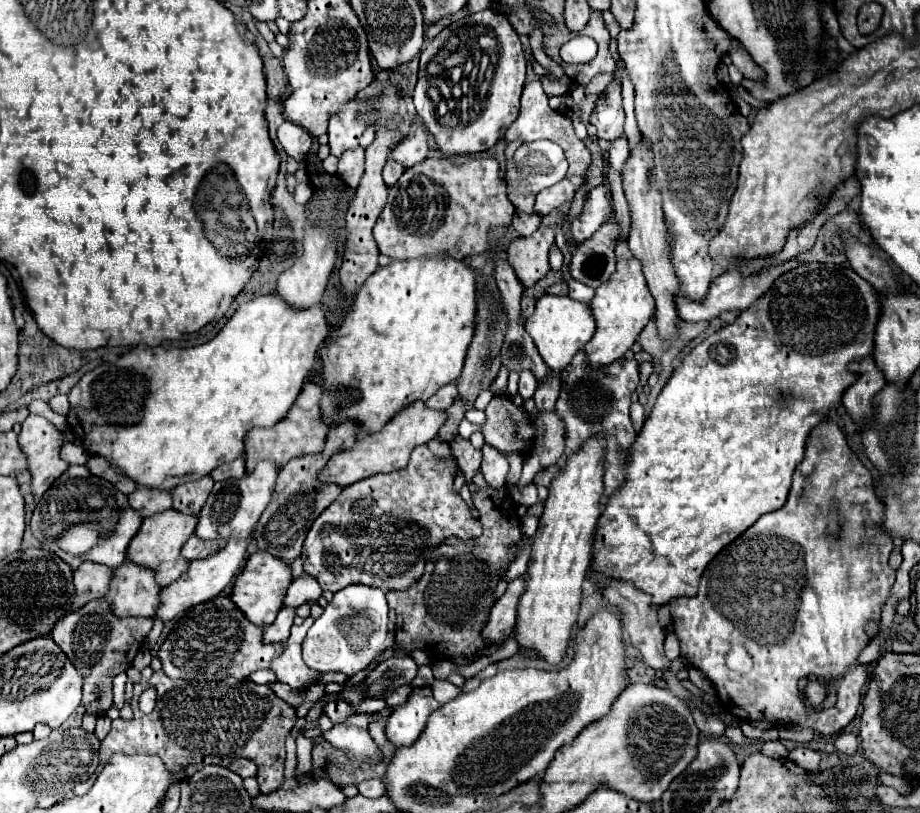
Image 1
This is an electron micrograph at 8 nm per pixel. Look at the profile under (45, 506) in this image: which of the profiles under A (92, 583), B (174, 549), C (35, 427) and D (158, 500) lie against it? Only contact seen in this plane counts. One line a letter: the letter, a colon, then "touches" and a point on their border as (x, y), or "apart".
A: touches (94, 563)
B: touches (131, 540)
C: touches (52, 483)
D: touches (134, 509)

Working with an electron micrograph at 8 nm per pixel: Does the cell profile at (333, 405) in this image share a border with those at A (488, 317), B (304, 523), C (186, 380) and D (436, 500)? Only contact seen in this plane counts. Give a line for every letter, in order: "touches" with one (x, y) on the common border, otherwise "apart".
A: touches (473, 331)
B: touches (345, 422)
C: touches (323, 342)
D: apart

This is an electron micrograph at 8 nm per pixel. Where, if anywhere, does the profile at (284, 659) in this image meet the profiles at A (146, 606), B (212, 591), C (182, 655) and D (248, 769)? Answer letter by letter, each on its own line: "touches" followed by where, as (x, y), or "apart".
A: apart
B: apart
C: touches (277, 656)
D: apart

